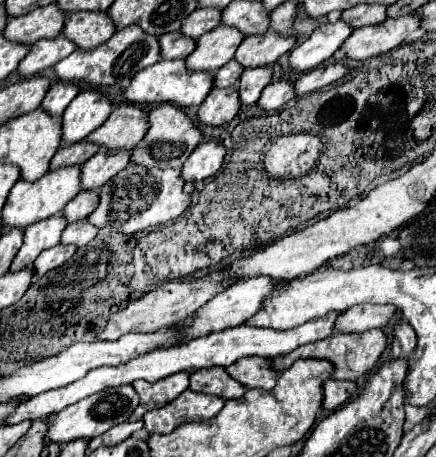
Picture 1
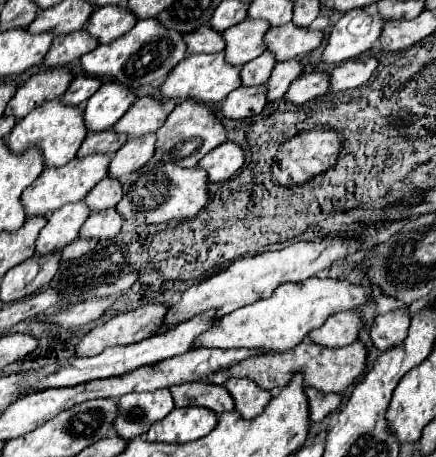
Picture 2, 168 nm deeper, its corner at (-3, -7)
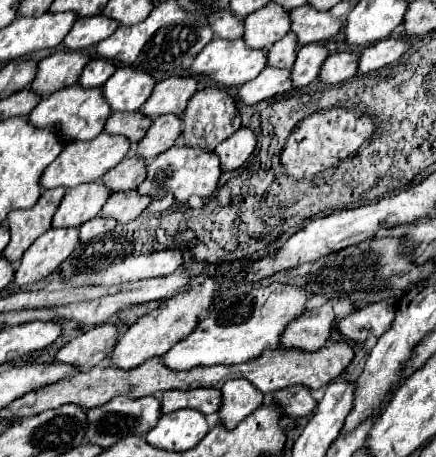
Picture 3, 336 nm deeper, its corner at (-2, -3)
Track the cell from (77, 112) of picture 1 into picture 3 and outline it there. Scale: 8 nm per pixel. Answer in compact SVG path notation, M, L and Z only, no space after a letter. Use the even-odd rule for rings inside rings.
M118 67L116 73L102 85L102 95L112 111L138 111L150 97L154 83L154 77L144 71Z

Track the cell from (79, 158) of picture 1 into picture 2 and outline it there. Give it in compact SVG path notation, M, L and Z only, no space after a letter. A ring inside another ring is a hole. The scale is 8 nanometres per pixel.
M99 131L99 133L89 133L87 139L83 141L79 155L77 157L85 157L91 153L117 153L127 141L127 135L117 133L117 131Z

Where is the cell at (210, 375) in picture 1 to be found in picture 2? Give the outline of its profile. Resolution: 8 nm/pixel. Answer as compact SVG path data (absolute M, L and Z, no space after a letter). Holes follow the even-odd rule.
M193 381L193 383L181 383L173 385L171 389L175 407L205 407L215 411L217 415L223 411L233 411L235 403L225 387L213 387L207 381Z

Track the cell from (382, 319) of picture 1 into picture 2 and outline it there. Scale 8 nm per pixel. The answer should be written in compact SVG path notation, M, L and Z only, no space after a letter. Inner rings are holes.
M343 311L331 315L321 327L307 333L307 337L321 347L345 347L357 339L361 319L357 311Z

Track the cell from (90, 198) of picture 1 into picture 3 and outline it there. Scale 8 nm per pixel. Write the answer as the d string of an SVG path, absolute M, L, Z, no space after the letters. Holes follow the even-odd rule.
M126 157L112 171L108 171L102 177L102 183L106 183L106 187L110 187L112 193L136 189L138 183L142 183L142 179L146 177L146 169L144 167L146 167L144 159Z

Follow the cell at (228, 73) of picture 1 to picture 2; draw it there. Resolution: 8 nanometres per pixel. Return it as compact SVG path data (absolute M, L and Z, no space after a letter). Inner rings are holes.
M265 51L263 55L259 55L257 59L253 59L251 63L241 67L241 75L243 75L243 85L259 85L259 83L267 83L267 79L271 77L271 71L275 67L277 59L271 51Z

